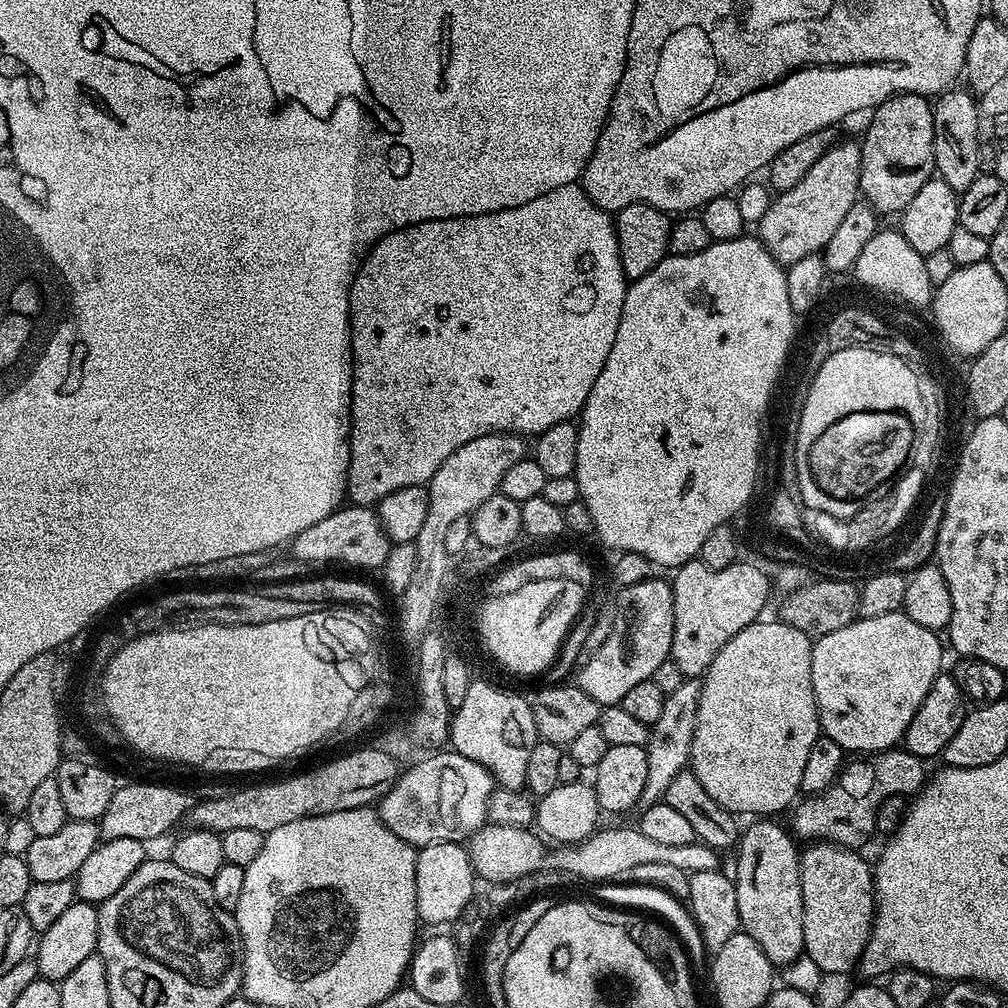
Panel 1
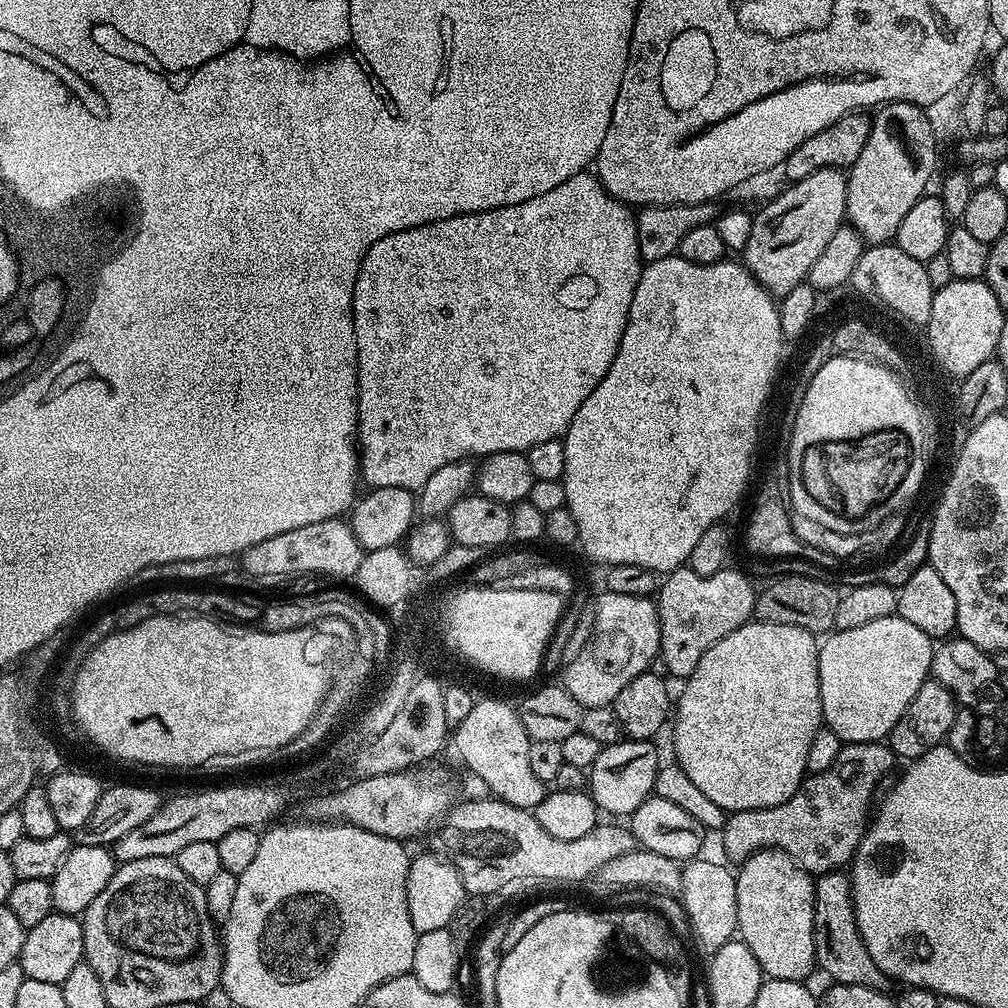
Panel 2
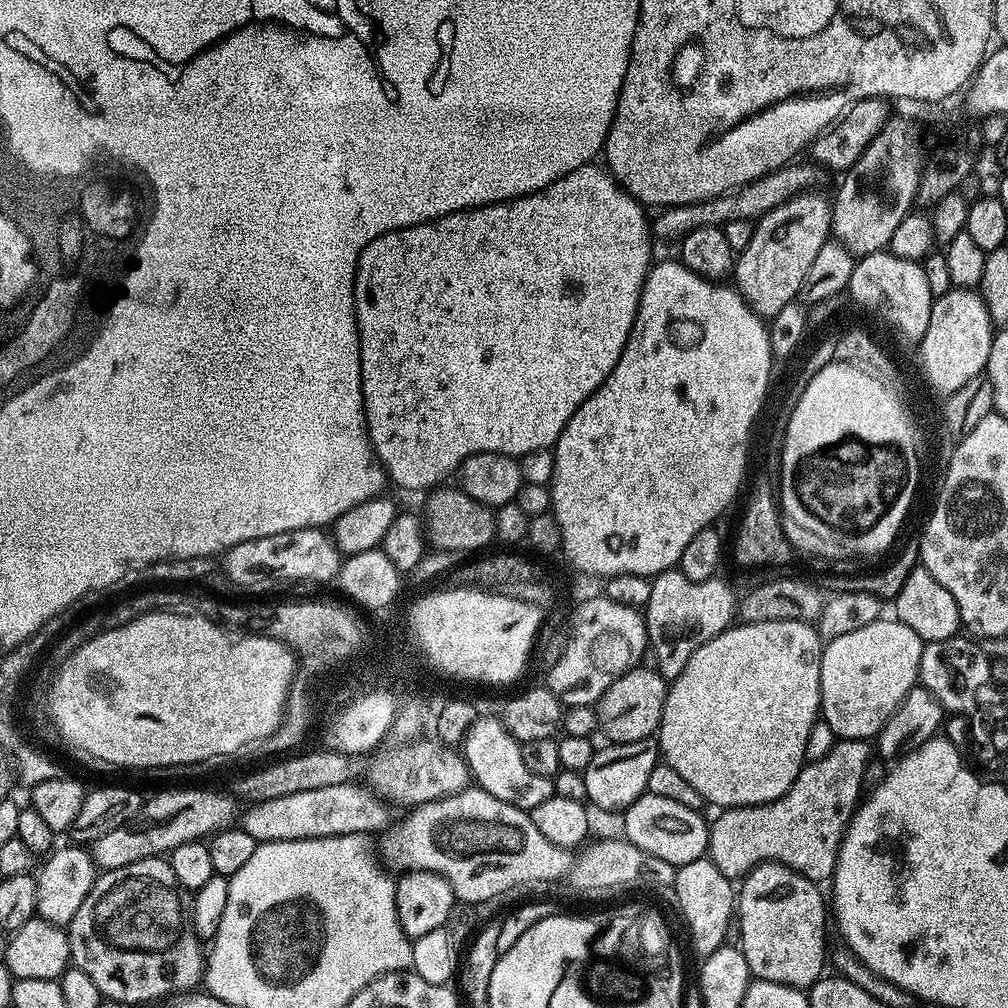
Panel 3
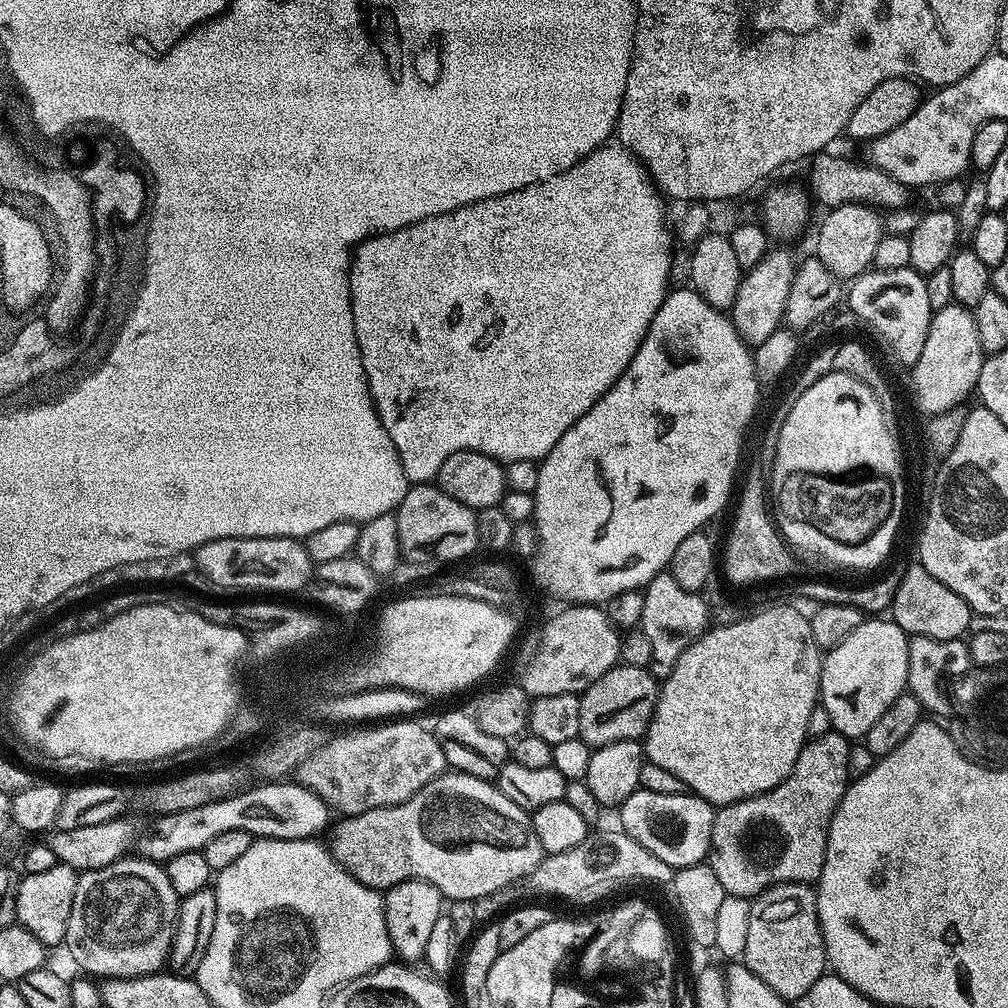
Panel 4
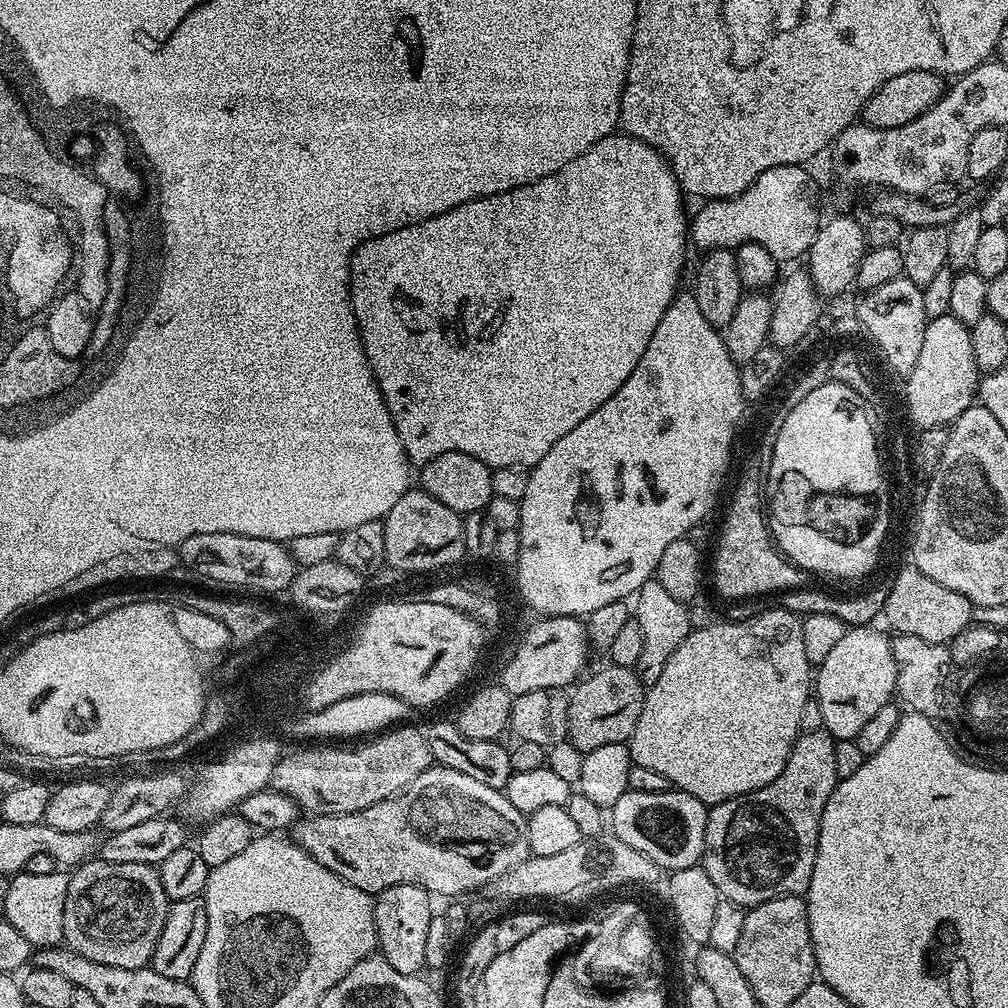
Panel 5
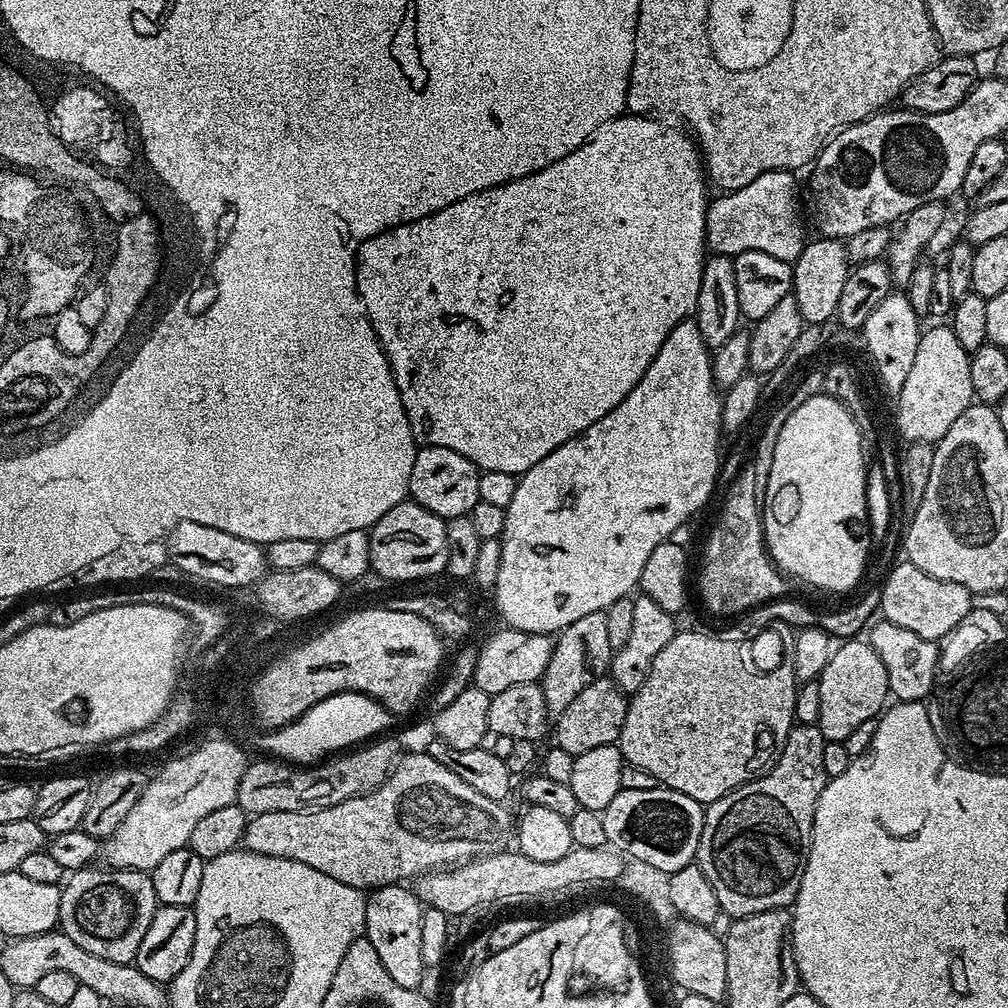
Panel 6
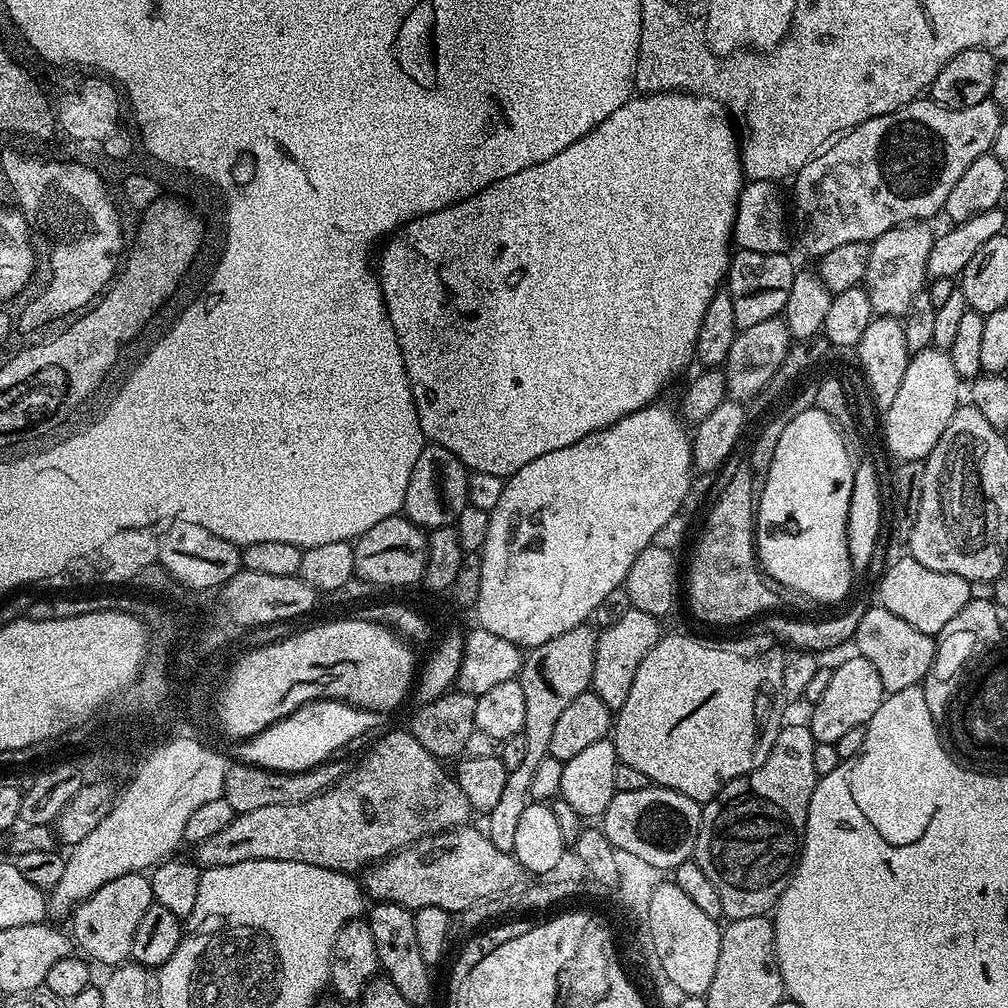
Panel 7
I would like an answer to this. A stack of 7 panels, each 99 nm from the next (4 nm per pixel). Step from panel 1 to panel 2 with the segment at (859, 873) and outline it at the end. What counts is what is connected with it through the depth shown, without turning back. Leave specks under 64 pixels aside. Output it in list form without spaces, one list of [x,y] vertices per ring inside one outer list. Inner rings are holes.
[[[844,870],[825,872],[815,877],[814,883],[814,950],[819,971],[829,976],[829,981],[850,986],[866,986],[876,992],[888,992],[890,977],[870,958],[866,942],[858,930],[852,905],[852,881]]]

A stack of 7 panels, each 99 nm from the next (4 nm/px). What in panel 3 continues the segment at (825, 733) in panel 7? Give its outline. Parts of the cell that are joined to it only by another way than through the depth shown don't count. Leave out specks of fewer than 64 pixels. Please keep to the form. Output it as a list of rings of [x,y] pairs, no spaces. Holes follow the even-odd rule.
[[[881,618],[870,626],[862,626],[862,630],[854,630],[850,634],[842,634],[842,638],[834,638],[823,645],[820,654],[820,710],[822,719],[828,723],[830,730],[834,730],[836,737],[842,740],[871,741],[880,733],[882,726],[890,718],[890,714],[894,714],[894,710],[902,702],[902,698],[906,698],[906,694],[910,689],[917,687],[918,662],[922,658],[924,645],[925,641],[921,640],[918,634],[914,634],[914,630],[910,630],[910,626],[900,623],[895,618],[889,618],[889,620]]]

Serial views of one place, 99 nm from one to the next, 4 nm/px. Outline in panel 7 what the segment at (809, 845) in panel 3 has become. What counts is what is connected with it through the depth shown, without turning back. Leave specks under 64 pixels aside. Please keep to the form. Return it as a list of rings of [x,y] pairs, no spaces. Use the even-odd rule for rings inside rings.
[[[785,723],[766,762],[762,762],[762,766],[758,766],[750,774],[731,780],[714,799],[703,805],[694,859],[698,866],[702,866],[706,878],[710,878],[714,886],[718,886],[718,898],[722,898],[722,910],[728,920],[754,918],[771,913],[780,901],[780,895],[786,890],[804,846],[806,814],[810,810],[810,798],[816,789],[816,744],[807,723]]]

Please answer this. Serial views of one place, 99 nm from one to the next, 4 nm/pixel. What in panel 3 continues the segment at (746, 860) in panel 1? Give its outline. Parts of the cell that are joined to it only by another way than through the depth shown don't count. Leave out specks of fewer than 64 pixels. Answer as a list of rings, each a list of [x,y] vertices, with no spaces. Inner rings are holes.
[[[759,864],[753,872],[743,877],[738,888],[738,947],[746,958],[749,973],[755,979],[807,990],[825,975],[824,955],[828,952],[828,944],[824,941],[826,896],[820,893],[820,888],[817,881],[806,879],[784,864]]]

